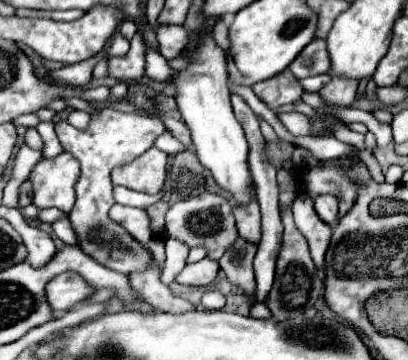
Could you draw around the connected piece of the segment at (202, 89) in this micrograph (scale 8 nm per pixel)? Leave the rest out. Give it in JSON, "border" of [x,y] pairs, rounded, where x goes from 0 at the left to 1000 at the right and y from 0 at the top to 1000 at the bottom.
{"border":[[[502,89],[483,106],[478,133],[468,139],[478,172],[429,211],[434,228],[434,294],[449,322],[449,339],[468,361],[468,389],[488,450],[522,483],[527,506],[571,539],[576,567],[600,572],[620,544],[620,494],[605,456],[605,389],[591,344],[581,339],[566,283],[561,283],[561,211],[547,139],[527,122],[517,89]]]}

